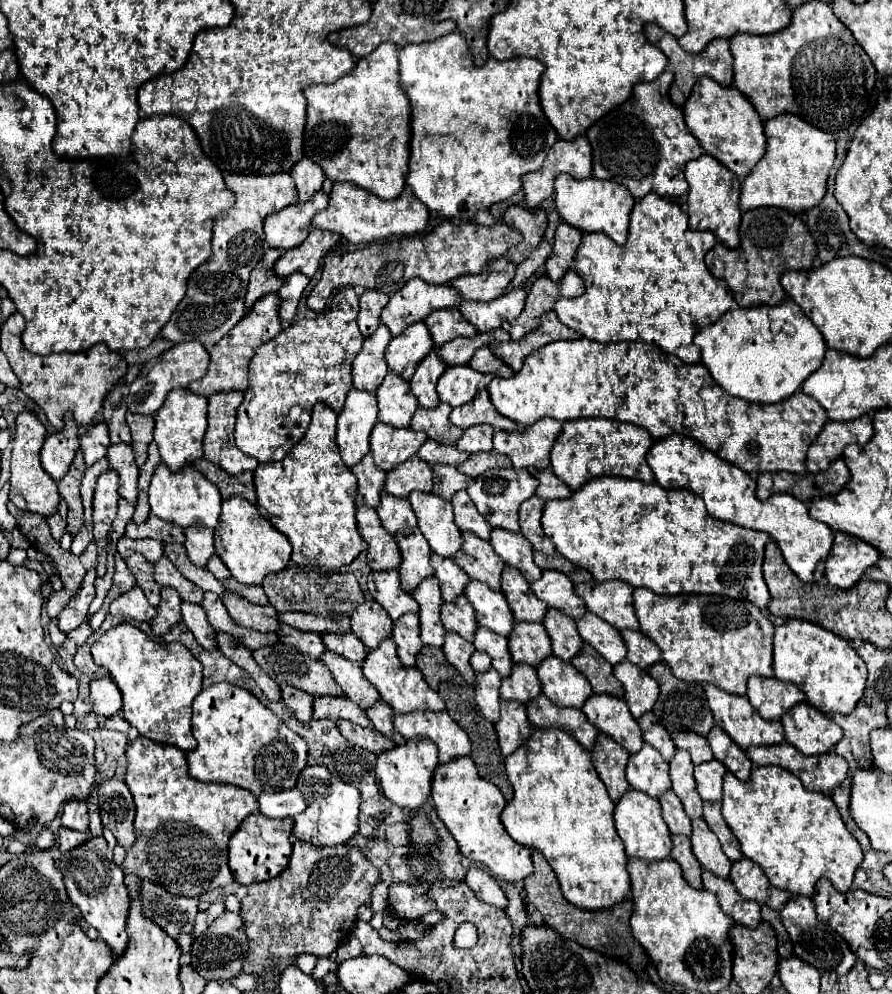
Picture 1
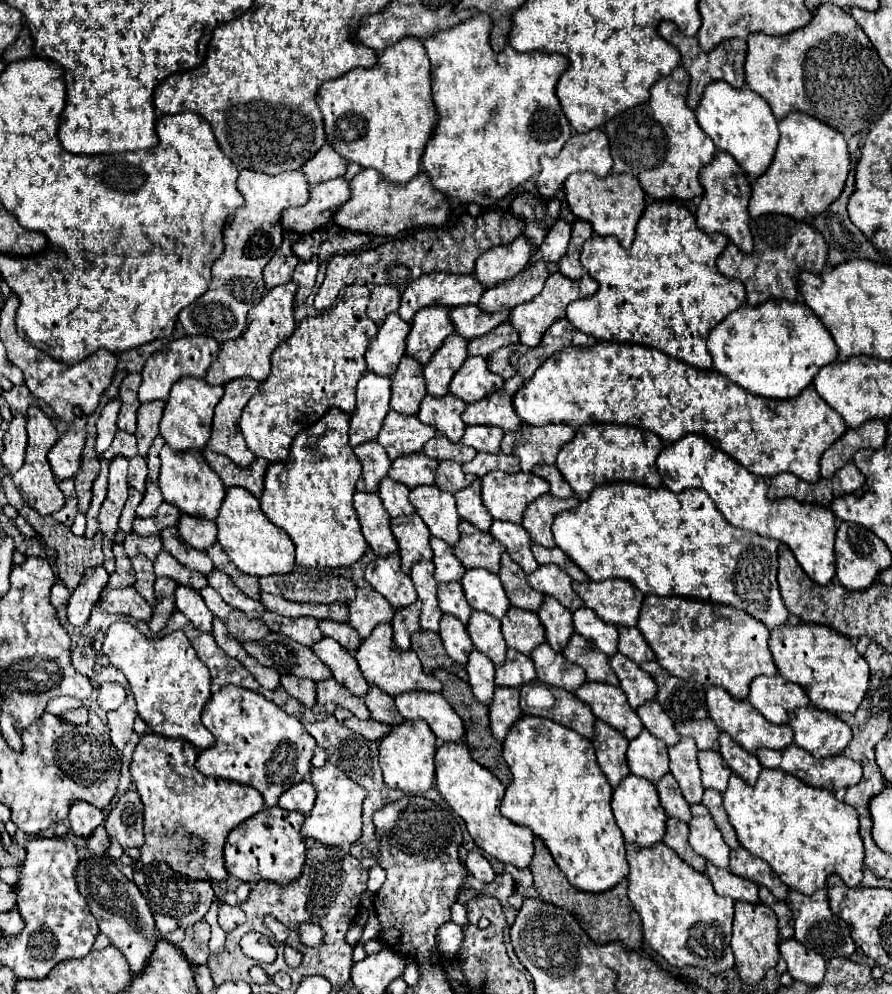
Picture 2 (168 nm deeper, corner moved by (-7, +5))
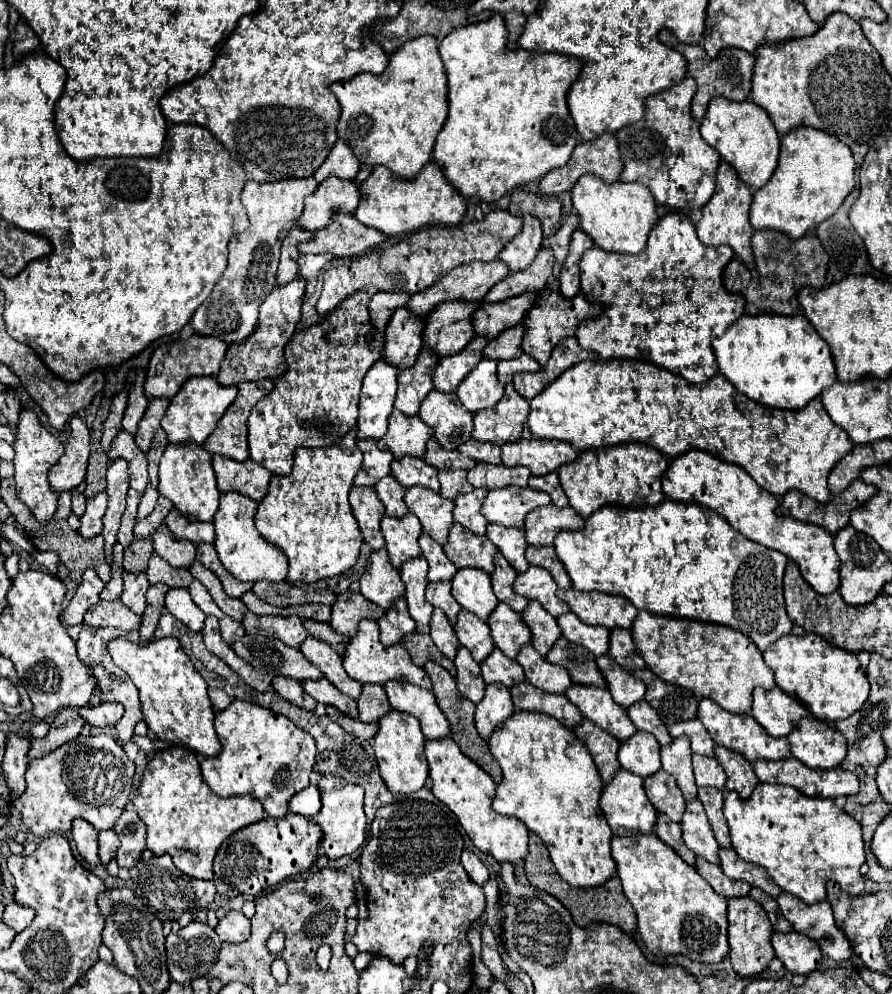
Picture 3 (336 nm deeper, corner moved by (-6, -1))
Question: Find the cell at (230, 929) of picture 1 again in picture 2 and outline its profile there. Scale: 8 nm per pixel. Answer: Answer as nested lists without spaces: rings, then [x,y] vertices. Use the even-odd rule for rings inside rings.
[[[223,904],[219,908],[219,926],[225,930],[225,932],[231,932],[235,930],[239,924],[243,924],[245,916],[243,916],[243,910],[239,906],[229,906],[229,904]]]

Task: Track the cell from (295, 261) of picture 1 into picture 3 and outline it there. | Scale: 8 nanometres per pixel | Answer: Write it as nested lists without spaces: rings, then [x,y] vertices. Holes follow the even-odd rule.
[[[334,214],[330,226],[318,230],[314,240],[300,244],[302,254],[332,254],[336,258],[360,256],[382,244],[388,236],[362,226],[352,214]]]

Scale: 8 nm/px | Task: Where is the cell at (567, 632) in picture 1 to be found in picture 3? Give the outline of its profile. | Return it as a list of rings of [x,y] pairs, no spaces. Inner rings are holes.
[[[530,600],[526,610],[522,612],[522,620],[530,628],[530,632],[532,632],[530,644],[534,646],[534,650],[538,654],[544,656],[550,650],[550,646],[560,638],[560,630],[558,630],[556,618],[546,614],[542,610],[542,606],[538,606],[538,602]]]

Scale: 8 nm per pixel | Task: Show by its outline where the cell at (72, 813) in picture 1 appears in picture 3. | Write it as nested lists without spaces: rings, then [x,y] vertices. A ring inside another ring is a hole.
[[[76,818],[72,822],[72,838],[76,842],[76,850],[80,852],[80,856],[88,864],[98,866],[100,864],[100,858],[98,858],[98,832],[94,830],[94,826],[90,826],[82,818]]]

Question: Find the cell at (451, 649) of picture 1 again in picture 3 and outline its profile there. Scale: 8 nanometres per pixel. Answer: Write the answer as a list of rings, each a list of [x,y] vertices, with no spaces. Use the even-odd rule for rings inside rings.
[[[434,608],[434,612],[432,612],[430,636],[432,636],[434,644],[438,646],[438,650],[440,650],[446,658],[454,660],[454,654],[456,654],[456,650],[458,650],[460,644],[458,644],[458,638],[456,638],[456,634],[454,634],[452,624],[448,622],[446,614],[442,614],[442,610],[438,610],[438,608]]]

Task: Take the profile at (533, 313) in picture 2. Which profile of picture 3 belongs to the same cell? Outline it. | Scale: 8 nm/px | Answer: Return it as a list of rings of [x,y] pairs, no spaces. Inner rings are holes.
[[[546,288],[538,302],[534,304],[534,308],[526,314],[524,318],[524,326],[526,326],[526,334],[524,334],[524,342],[522,342],[522,350],[526,354],[530,354],[534,360],[538,360],[540,366],[546,366],[552,350],[568,336],[576,336],[576,328],[582,320],[586,318],[596,318],[598,314],[602,314],[602,306],[598,306],[598,302],[588,302],[586,298],[582,298],[582,294],[574,296],[574,298],[562,298],[562,294],[554,288]]]

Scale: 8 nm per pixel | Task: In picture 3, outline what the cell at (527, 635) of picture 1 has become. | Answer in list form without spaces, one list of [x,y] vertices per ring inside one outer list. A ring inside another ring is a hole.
[[[502,602],[490,614],[488,626],[494,646],[500,648],[508,658],[516,658],[518,648],[530,642],[530,630],[526,630],[520,614],[516,614],[514,610],[510,610],[510,606]]]

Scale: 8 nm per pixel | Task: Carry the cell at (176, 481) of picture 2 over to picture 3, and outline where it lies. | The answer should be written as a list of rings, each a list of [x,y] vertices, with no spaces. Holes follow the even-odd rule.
[[[190,440],[182,444],[168,444],[160,460],[158,490],[162,496],[170,498],[186,518],[210,522],[218,510],[218,498],[220,498],[220,490],[216,486],[216,476],[212,470],[212,454],[206,452],[202,444]]]

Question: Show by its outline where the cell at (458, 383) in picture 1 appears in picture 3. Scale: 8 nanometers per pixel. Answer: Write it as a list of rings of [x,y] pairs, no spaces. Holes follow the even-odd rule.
[[[482,358],[482,362],[462,380],[458,386],[460,402],[474,414],[482,408],[494,406],[504,396],[504,384],[498,382],[494,360]]]

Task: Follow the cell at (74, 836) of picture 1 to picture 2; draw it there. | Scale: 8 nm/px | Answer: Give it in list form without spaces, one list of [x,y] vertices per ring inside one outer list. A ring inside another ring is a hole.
[[[103,826],[95,828],[93,834],[85,842],[87,842],[87,850],[93,852],[93,854],[103,854],[109,848],[109,836],[107,836]]]

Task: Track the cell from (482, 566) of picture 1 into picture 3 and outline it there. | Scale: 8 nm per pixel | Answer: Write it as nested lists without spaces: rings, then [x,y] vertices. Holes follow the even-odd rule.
[[[458,522],[452,524],[448,542],[442,546],[442,550],[456,568],[478,568],[486,574],[492,574],[494,554],[498,552],[498,548],[486,536],[476,536]]]

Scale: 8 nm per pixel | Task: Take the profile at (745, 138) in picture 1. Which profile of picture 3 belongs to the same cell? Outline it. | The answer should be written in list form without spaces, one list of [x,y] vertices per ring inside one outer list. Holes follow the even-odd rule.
[[[714,98],[714,102],[710,102],[708,112],[700,124],[700,132],[702,132],[702,138],[714,150],[718,150],[722,160],[730,162],[736,168],[742,182],[746,182],[746,186],[750,186],[752,190],[762,188],[774,174],[778,164],[780,136],[774,124],[770,122],[770,116],[766,114],[766,110],[756,106],[754,102],[750,100],[730,102],[726,98]]]

